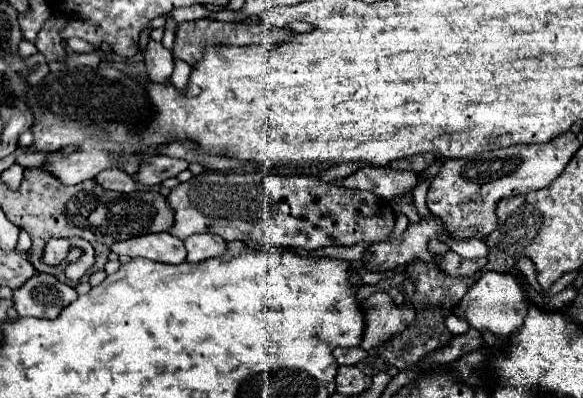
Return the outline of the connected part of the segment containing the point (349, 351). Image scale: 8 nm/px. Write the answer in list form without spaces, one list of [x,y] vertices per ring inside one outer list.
[[[338,347],[334,349],[334,357],[340,365],[356,365],[366,357],[366,351],[360,347]]]

